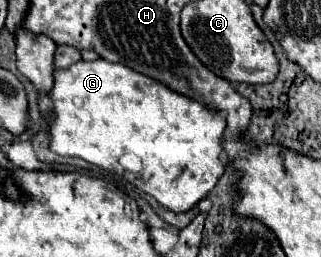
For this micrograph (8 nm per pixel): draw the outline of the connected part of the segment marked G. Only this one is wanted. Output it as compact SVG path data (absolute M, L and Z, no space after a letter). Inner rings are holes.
M97 58L93 62L79 60L69 68L55 68L53 88L47 94L39 94L37 104L41 116L53 116L47 126L49 150L61 156L77 156L99 168L121 174L127 182L153 196L171 212L191 210L217 184L217 172L223 172L221 134L225 130L225 114L207 110L203 104L171 92L161 82L137 74L123 64ZM127 152L141 158L143 172L121 172L119 158Z

